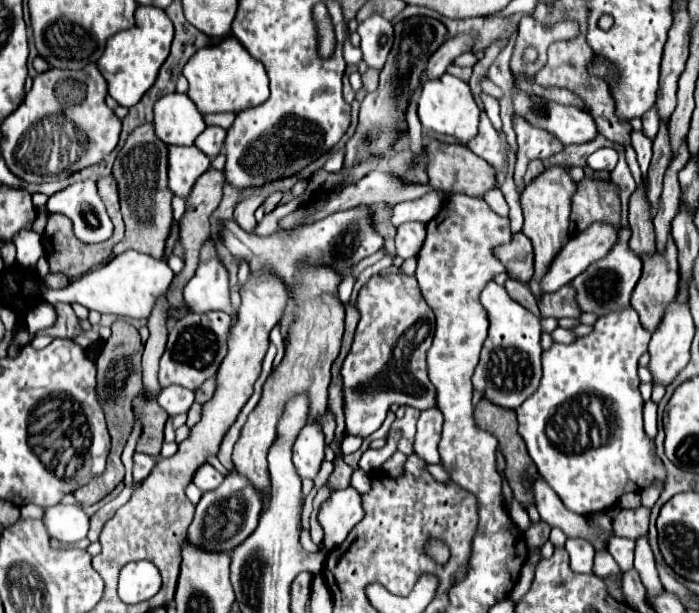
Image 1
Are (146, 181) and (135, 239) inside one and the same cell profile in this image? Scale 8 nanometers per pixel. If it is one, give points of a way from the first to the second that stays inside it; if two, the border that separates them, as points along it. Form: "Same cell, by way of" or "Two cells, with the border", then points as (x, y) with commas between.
Same cell, by way of (141, 210)

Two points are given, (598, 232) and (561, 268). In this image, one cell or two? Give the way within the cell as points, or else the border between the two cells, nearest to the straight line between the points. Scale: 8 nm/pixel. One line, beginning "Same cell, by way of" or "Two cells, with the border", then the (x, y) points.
Same cell, by way of (578, 252)

